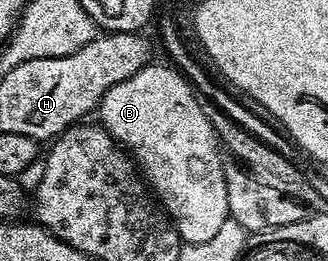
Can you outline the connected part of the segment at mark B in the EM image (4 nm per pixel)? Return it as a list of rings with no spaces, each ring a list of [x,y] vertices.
[[[156,61],[149,62],[134,77],[114,85],[102,97],[98,108],[99,126],[109,131],[113,139],[132,156],[145,184],[164,208],[184,243],[201,243],[215,237],[227,221],[226,160],[220,156],[222,144],[210,125],[206,113],[200,108],[201,100],[191,83],[172,65],[163,67]]]

